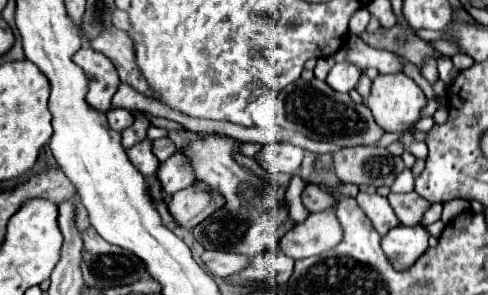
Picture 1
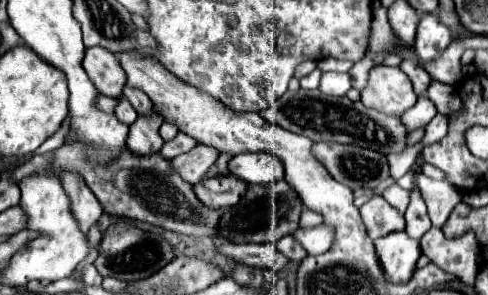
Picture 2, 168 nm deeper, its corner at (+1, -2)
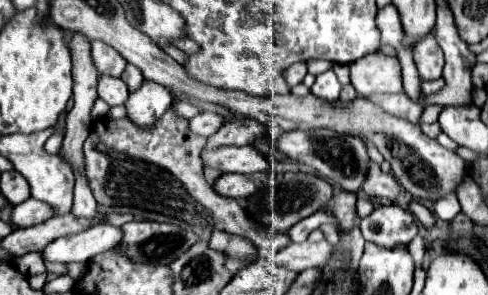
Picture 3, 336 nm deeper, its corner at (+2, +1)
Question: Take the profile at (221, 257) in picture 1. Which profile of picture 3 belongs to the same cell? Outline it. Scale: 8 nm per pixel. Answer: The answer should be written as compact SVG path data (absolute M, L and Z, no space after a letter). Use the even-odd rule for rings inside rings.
M327 240L315 242L303 242L303 244L289 244L281 252L277 252L277 262L293 272L303 272L313 266L323 266L331 260L333 246Z

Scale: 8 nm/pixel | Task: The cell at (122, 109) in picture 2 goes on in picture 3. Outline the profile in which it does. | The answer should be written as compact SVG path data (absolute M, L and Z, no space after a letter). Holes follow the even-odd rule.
M99 76L99 98L103 98L109 106L125 104L127 96L129 96L127 84L123 84L121 78Z

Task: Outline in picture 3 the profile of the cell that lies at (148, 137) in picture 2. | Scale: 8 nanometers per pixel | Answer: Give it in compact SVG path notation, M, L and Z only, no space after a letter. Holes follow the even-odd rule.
M143 80L143 84L135 92L129 92L125 108L127 116L137 126L149 128L151 124L155 124L159 116L163 116L171 102L173 102L171 92L165 86L151 80Z

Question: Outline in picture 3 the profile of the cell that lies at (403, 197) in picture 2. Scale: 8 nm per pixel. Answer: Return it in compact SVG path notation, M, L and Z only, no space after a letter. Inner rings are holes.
M369 160L369 172L363 182L363 192L369 196L383 198L383 200L393 200L401 192L401 188L399 188L399 182L391 174L381 172L379 164Z

